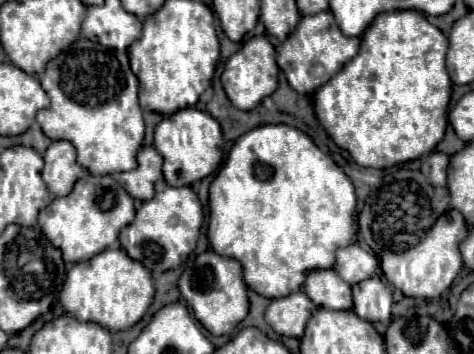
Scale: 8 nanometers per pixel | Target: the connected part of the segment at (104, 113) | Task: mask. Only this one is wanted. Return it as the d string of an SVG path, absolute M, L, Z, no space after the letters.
M79 38L65 52L47 64L41 78L41 86L47 92L51 106L37 112L37 122L41 124L45 136L51 140L69 140L77 148L77 162L91 174L113 174L137 168L135 154L141 148L145 124L137 102L137 76L129 68L127 52L109 50L99 42Z

